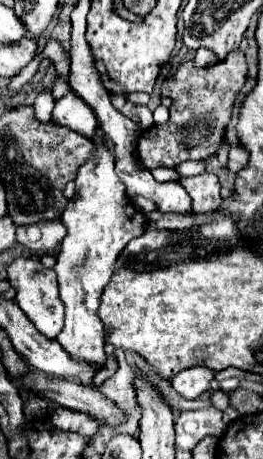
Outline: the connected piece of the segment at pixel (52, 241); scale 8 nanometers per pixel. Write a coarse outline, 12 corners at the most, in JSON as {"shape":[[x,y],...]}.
{"shape":[[60,221],[18,227],[20,245],[54,253],[66,237]]}

